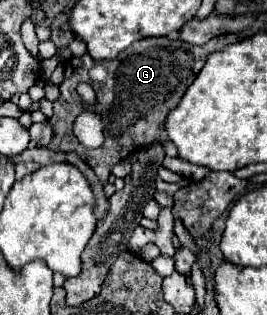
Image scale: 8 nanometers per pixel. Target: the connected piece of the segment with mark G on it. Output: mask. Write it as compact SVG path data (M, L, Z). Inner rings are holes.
M228 34L211 38L203 46L187 44L183 40L169 40L169 38L145 38L135 44L131 44L125 52L121 52L113 60L99 62L109 70L109 78L105 84L95 84L97 102L93 106L85 104L79 94L75 92L75 84L89 82L89 56L83 58L71 58L65 62L65 80L61 82L59 90L61 96L53 106L53 116L49 118L49 124L53 126L53 140L49 142L49 150L53 152L75 152L79 154L97 174L101 184L107 184L107 178L111 174L111 168L121 162L125 156L131 156L141 144L151 144L161 138L165 116L171 108L175 108L185 94L185 90L193 84L195 76L203 68L207 56L215 50L225 48L227 44L239 41L241 37L236 34ZM81 112L95 112L103 118L103 134L105 144L97 150L87 150L81 146L81 142L73 134L73 122Z

